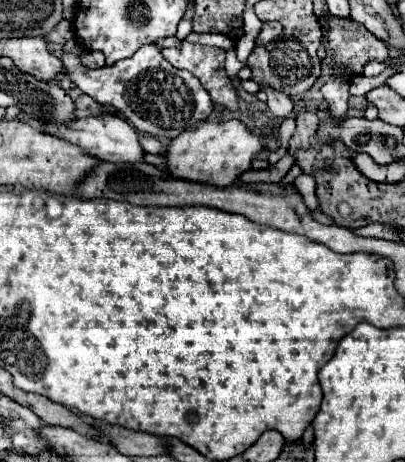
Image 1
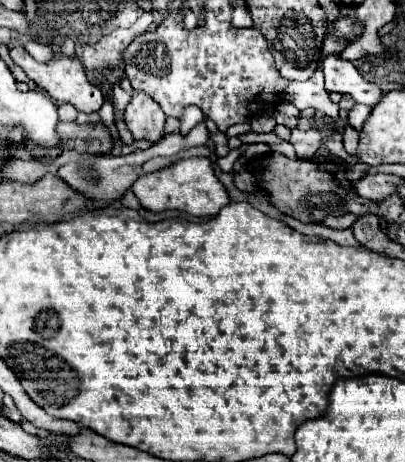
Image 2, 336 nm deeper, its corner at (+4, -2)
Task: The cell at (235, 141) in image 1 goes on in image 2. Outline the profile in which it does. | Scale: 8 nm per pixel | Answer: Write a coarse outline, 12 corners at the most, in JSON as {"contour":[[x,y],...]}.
{"contour":[[206,157],[132,185],[152,213],[216,215],[230,203]]}

